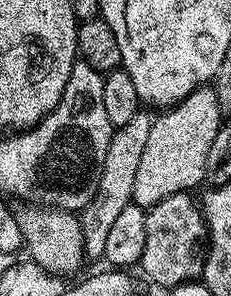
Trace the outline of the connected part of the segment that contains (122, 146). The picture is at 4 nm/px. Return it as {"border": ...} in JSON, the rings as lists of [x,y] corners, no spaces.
{"border":[[[146,110],[137,111],[130,122],[118,126],[108,144],[107,156],[104,160],[103,172],[100,175],[99,187],[91,203],[84,206],[79,213],[80,230],[83,231],[84,251],[86,258],[100,260],[105,253],[108,232],[116,217],[124,207],[132,204],[135,185],[136,170],[139,168],[140,156],[143,155],[144,146],[147,144],[148,132],[152,125],[152,116]]]}

